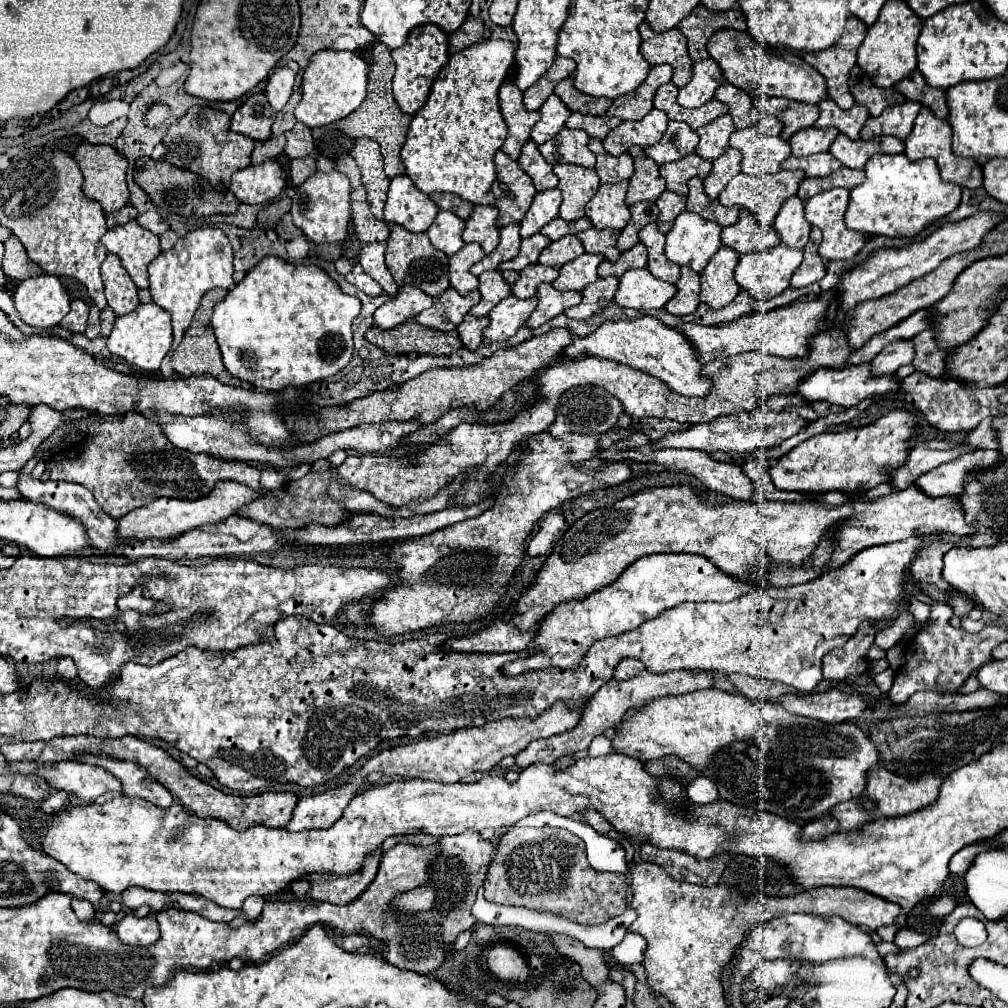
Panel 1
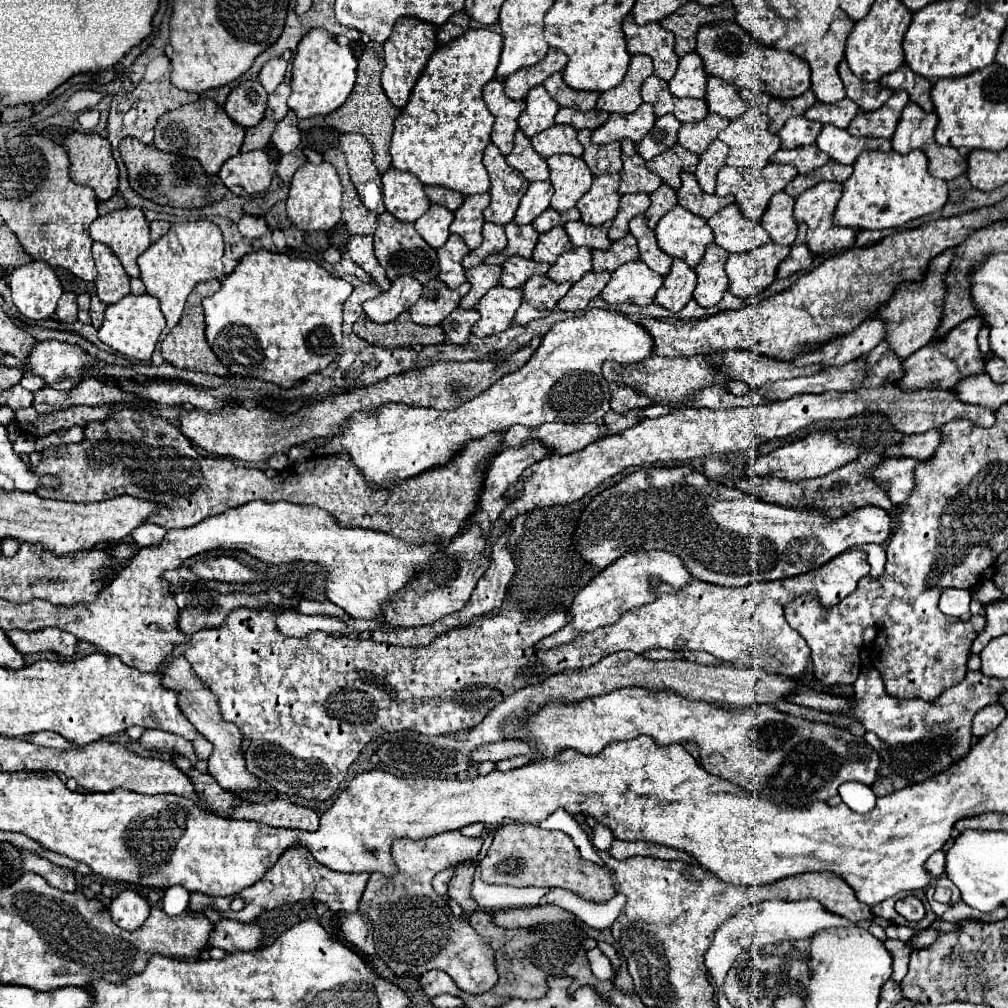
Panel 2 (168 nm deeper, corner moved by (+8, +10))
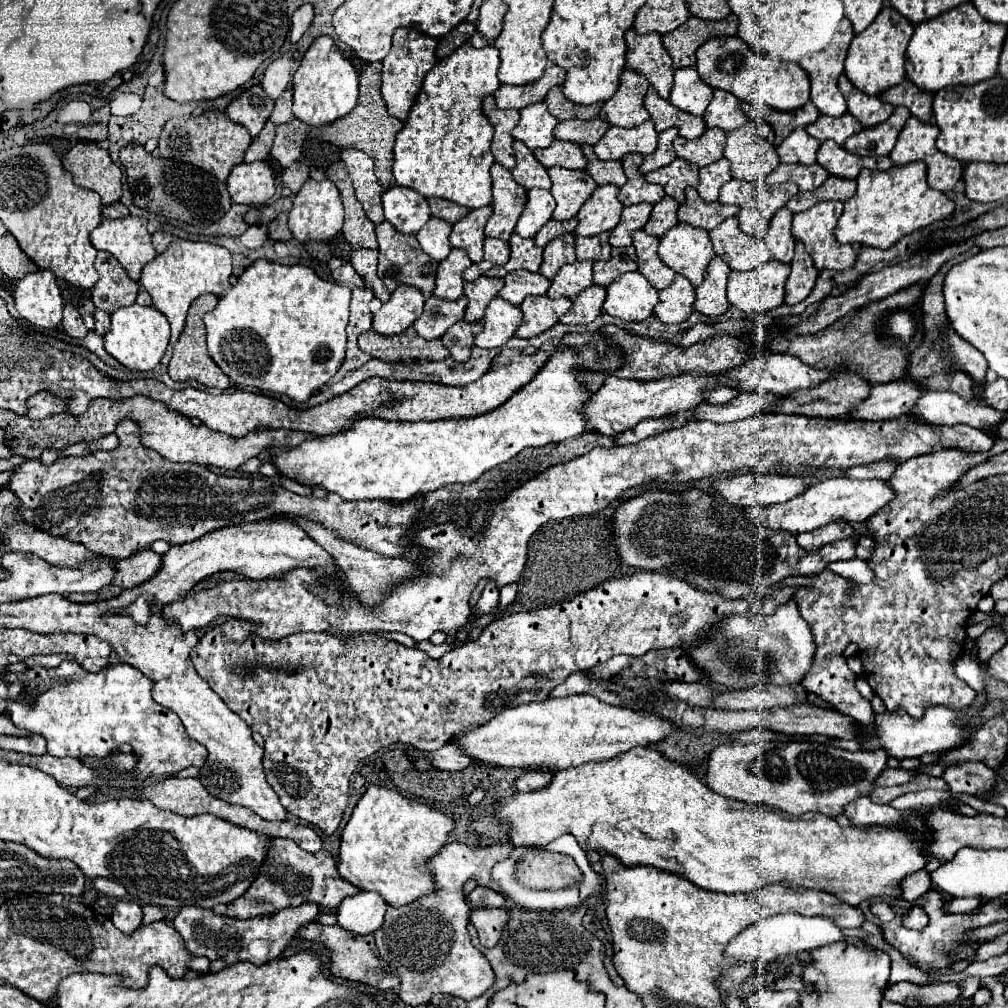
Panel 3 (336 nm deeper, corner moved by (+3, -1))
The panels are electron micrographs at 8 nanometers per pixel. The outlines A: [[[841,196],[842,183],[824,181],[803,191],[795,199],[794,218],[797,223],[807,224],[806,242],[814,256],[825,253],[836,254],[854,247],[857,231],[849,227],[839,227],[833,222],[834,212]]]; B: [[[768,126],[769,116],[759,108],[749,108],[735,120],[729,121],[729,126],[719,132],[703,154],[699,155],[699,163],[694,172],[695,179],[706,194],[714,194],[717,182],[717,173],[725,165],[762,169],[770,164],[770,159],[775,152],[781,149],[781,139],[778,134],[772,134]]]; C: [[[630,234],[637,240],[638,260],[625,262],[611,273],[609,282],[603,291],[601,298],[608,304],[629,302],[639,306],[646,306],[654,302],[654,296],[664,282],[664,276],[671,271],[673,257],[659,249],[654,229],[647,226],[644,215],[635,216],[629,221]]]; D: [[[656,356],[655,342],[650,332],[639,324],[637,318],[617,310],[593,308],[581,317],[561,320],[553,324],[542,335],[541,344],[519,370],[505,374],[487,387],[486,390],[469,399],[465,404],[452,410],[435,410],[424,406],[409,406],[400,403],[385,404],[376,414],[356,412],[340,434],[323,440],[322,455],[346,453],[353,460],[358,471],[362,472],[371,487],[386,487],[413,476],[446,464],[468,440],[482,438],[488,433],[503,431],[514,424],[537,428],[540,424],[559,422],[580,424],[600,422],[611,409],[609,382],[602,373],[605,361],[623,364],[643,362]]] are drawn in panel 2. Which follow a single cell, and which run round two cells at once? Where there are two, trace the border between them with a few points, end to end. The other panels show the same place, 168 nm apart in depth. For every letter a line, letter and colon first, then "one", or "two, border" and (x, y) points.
A: one
B: two, border (718, 139), (728, 148), (725, 157), (726, 164)
C: two, border (638, 260), (640, 259), (663, 276)
D: one

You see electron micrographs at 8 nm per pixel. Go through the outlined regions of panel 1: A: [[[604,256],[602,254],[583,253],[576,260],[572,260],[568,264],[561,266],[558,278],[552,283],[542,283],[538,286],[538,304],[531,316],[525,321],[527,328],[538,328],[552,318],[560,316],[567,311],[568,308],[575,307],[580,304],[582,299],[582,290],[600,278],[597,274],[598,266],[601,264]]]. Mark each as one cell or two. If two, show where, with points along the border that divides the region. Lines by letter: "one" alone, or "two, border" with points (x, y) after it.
A: two, border (552, 283), (553, 286), (561, 290), (576, 290), (580, 292)

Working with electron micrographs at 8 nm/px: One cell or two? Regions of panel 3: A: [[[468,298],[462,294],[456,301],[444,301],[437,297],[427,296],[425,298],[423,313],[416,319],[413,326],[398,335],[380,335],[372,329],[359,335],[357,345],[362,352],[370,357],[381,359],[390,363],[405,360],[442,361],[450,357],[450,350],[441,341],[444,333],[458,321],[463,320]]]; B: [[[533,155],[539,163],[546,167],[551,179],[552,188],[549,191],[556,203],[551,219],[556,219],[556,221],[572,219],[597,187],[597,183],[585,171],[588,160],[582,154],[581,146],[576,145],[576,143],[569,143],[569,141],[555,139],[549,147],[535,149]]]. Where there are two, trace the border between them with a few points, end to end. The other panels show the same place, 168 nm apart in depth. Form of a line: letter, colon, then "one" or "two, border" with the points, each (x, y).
A: two, border (413, 325), (413, 329), (424, 338), (440, 338)
B: two, border (546, 169), (552, 166), (563, 166), (584, 171)

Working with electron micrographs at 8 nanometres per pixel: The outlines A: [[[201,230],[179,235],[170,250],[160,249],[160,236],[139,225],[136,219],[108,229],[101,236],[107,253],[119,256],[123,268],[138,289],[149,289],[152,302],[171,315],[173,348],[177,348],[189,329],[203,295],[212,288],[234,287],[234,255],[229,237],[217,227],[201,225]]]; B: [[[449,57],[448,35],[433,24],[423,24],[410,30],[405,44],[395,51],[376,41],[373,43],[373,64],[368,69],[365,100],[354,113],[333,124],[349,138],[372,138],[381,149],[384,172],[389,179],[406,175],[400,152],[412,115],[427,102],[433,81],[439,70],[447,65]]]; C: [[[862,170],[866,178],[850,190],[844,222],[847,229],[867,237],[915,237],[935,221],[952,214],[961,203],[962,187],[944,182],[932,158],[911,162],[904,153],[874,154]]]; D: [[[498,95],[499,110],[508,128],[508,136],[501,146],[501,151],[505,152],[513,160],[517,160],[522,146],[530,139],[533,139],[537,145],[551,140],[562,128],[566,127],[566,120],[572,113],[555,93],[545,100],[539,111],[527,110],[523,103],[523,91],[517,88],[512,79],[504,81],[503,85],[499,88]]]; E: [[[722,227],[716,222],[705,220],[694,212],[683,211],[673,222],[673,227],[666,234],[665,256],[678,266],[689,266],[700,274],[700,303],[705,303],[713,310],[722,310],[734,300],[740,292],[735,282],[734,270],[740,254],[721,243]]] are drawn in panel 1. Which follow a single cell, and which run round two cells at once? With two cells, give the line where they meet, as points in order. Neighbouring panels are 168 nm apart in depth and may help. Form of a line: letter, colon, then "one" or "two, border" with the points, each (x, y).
A: two, border (161, 250), (147, 266), (149, 288)
B: two, border (391, 51), (389, 54), (395, 68), (391, 81), (392, 95), (398, 106), (411, 115)
C: one
D: two, border (539, 111), (539, 119), (529, 132), (530, 138)
E: two, border (721, 244), (712, 254), (700, 275)

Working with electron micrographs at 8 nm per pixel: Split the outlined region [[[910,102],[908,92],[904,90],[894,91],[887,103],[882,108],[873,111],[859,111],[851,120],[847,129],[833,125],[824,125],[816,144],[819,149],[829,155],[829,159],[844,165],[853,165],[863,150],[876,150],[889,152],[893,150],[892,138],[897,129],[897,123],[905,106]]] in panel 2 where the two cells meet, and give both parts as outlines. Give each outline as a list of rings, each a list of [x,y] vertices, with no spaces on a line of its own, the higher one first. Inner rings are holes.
[[[894,91],[882,108],[859,111],[846,130],[854,137],[892,139],[901,113],[909,102],[908,92]]]
[[[824,125],[816,141],[817,146],[829,155],[829,159],[844,165],[853,165],[863,150],[889,152],[892,139],[854,137],[846,129]]]

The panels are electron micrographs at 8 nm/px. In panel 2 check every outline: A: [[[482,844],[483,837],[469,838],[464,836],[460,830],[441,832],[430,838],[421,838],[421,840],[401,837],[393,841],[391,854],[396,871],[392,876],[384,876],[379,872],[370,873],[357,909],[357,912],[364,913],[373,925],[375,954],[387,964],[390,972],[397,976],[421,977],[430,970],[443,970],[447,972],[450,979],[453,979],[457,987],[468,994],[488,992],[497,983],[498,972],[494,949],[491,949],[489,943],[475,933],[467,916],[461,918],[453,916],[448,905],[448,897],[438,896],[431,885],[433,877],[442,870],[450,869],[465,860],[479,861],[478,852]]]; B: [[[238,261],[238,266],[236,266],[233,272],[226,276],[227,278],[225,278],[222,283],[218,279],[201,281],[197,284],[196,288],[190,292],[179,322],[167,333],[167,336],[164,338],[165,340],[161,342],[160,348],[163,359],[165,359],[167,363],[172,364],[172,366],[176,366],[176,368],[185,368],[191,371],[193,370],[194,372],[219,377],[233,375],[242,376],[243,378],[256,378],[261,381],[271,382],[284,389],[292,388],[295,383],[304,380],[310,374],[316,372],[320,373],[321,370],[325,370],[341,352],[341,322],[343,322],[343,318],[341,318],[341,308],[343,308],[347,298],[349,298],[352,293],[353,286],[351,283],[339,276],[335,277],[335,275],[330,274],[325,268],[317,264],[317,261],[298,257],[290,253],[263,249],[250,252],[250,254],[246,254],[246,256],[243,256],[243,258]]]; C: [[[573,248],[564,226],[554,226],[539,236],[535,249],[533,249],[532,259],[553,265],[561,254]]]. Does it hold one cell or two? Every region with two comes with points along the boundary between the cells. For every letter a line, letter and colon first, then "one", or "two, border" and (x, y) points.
A: one
B: two, border (222, 283), (212, 294), (206, 296), (201, 301), (201, 306), (206, 342), (230, 374)
C: one

